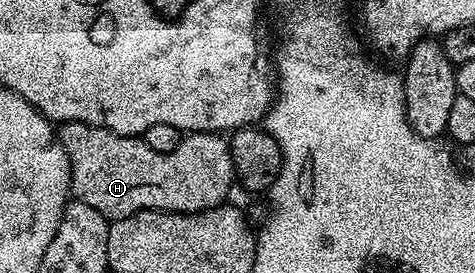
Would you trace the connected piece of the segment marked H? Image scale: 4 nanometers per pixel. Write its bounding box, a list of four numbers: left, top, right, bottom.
[56,123,236,221]

